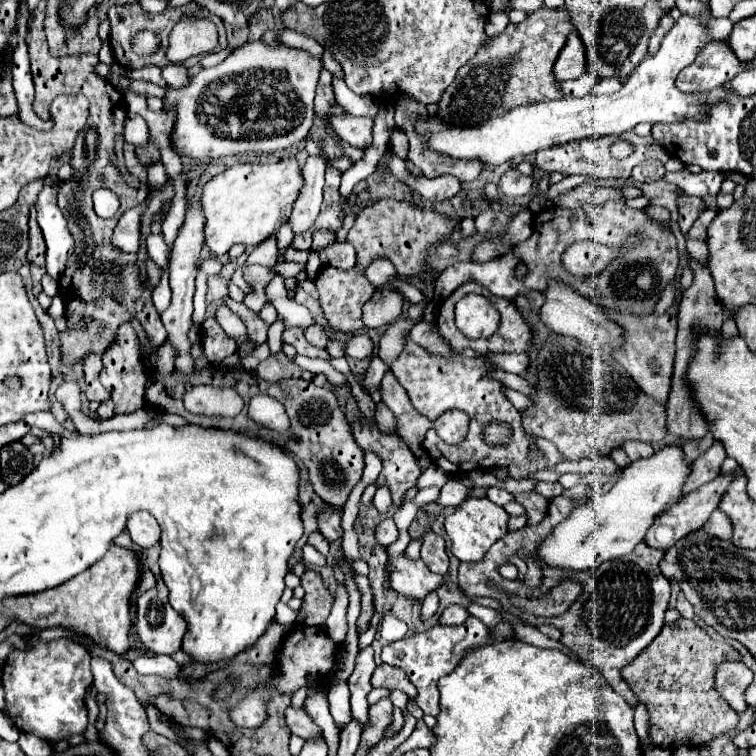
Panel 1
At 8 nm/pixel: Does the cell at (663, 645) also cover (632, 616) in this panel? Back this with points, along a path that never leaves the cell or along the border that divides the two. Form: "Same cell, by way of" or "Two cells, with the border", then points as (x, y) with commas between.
Two cells, with the border (636, 658), (640, 655), (640, 652), (644, 651), (644, 648), (647, 648), (652, 643), (652, 640), (656, 639), (656, 636), (662, 631), (665, 624)

